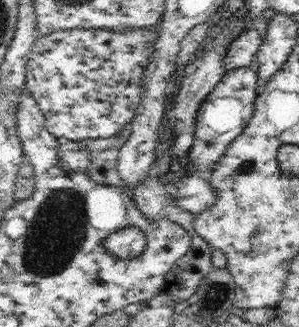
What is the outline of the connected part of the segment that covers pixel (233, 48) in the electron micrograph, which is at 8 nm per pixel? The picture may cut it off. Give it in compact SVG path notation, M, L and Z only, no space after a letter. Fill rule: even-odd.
M253 27L243 30L227 48L223 65L225 72L241 67L248 67L256 57L259 46L261 46L261 36Z

